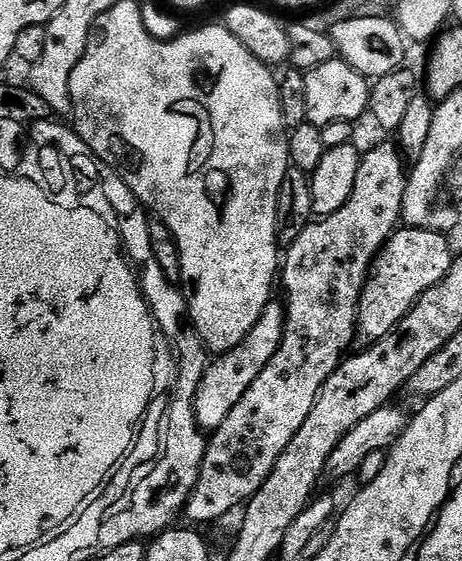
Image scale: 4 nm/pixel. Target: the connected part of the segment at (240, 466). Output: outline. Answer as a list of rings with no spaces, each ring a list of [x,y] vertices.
[[[384,142],[373,150],[363,151],[358,164],[358,180],[354,180],[354,192],[350,192],[350,200],[338,208],[338,212],[325,214],[319,220],[313,220],[305,231],[287,247],[282,258],[282,282],[284,278],[284,335],[278,352],[274,352],[274,360],[262,368],[258,380],[246,388],[246,396],[234,404],[230,416],[222,420],[222,424],[211,431],[207,439],[208,447],[202,460],[202,468],[198,476],[198,484],[188,497],[186,515],[189,523],[216,522],[227,516],[231,510],[239,511],[252,498],[258,488],[270,476],[278,456],[294,440],[294,432],[302,428],[306,416],[310,416],[310,408],[318,400],[320,390],[326,380],[339,367],[342,359],[353,349],[356,337],[356,309],[360,307],[360,297],[364,286],[368,283],[368,272],[372,262],[380,253],[385,242],[396,233],[402,219],[402,196],[406,196],[408,170],[406,158],[399,145]]]

